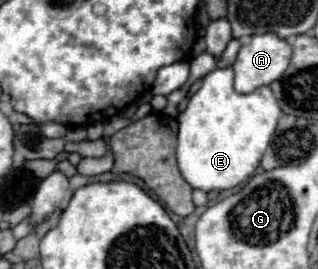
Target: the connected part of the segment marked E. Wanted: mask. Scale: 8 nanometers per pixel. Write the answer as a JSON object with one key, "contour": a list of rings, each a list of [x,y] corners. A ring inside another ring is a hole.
{"contour":[[[213,69],[201,81],[199,91],[189,99],[187,109],[177,117],[177,163],[185,181],[209,191],[225,191],[243,185],[257,169],[273,133],[281,109],[269,87],[259,87],[249,95],[233,89],[233,69]]]}

